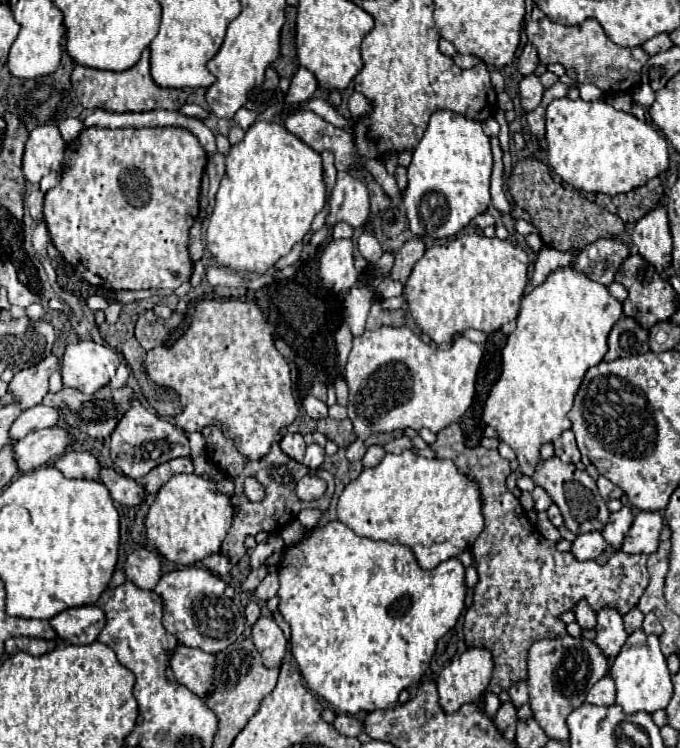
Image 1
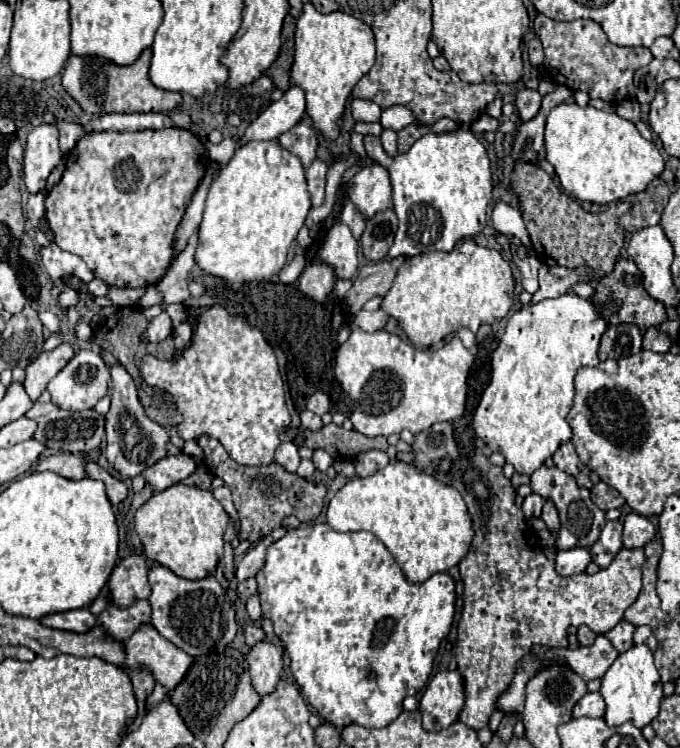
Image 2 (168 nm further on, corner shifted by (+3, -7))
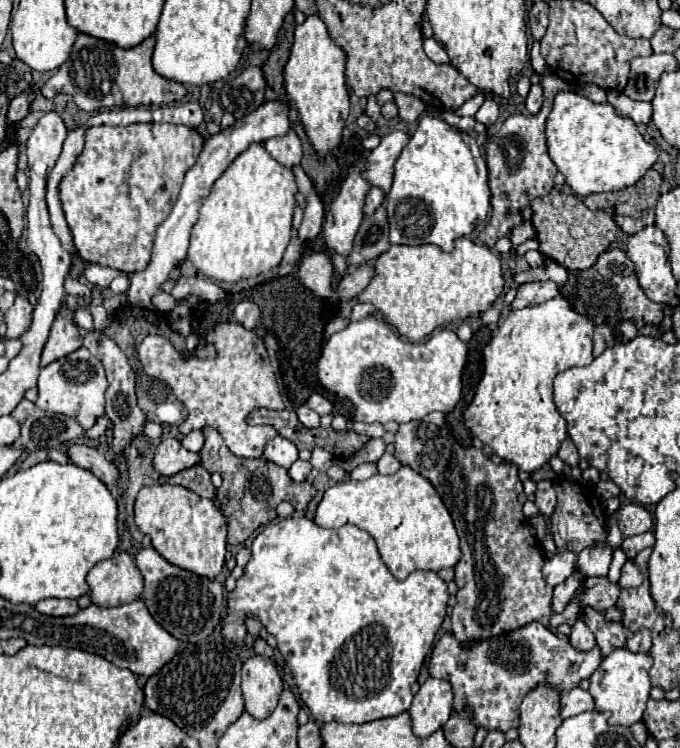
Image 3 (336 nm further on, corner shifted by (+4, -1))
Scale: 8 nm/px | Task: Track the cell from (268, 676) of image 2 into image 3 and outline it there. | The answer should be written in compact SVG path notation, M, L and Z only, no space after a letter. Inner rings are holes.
M263 656L247 658L243 662L241 690L245 710L257 720L267 718L275 710L279 696L283 692L283 682L275 662Z

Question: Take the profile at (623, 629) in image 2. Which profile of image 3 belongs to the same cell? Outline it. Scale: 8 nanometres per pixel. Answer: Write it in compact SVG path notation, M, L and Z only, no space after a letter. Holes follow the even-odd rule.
M581 606L577 618L583 620L587 624L587 628L595 634L601 656L607 656L615 648L625 646L625 640L627 640L625 628L617 622L607 622L601 614L597 614L597 610L591 610L591 606Z

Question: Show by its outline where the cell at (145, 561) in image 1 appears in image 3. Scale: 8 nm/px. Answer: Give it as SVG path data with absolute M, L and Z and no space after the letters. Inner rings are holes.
M127 552L95 564L87 574L91 602L95 606L121 606L135 600L143 590L143 576Z

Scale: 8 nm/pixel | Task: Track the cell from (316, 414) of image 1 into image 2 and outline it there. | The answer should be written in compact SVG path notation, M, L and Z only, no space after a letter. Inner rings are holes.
M304 410L304 412L300 414L300 418L302 418L302 426L306 426L306 428L310 428L310 430L320 430L320 428L322 428L320 416L314 414L314 412L310 412L310 410Z

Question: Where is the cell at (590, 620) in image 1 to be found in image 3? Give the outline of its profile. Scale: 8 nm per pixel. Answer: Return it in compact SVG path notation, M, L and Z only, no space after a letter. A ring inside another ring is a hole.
M577 620L573 624L573 632L569 634L569 642L575 650L581 650L581 652L587 652L587 650L595 648L595 636L581 620Z

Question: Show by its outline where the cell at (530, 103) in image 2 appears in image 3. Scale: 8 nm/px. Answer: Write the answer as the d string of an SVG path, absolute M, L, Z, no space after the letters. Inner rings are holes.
M537 84L537 86L531 86L529 90L529 96L525 100L525 106L531 114L537 114L541 110L541 104L543 104L543 88Z

